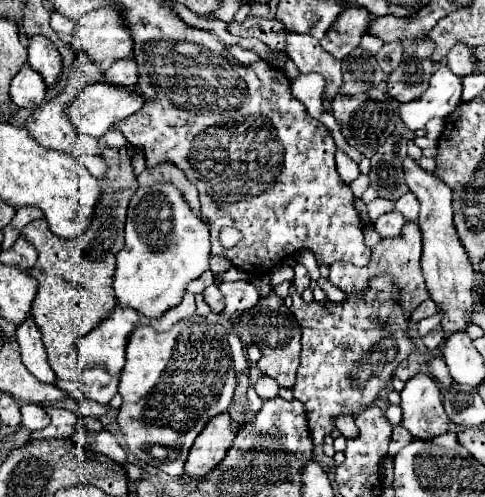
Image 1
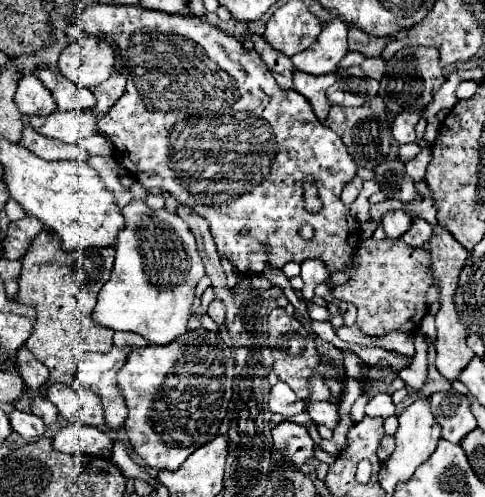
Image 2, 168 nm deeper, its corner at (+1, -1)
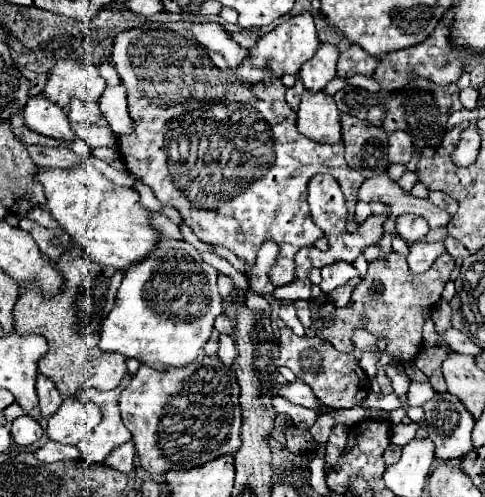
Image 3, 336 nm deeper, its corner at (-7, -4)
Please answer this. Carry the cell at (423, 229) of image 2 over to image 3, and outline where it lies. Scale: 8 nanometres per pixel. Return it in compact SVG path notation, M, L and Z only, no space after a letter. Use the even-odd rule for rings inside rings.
M418 240L410 246L410 254L408 254L408 266L412 268L412 272L420 274L424 270L428 270L428 266L432 266L432 262L444 252L444 244L442 242L424 242Z

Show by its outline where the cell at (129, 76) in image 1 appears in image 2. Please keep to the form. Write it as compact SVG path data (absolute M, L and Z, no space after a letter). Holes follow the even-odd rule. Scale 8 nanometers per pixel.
M114 73L108 81L100 83L94 89L94 97L96 97L94 111L98 115L104 115L118 101L118 97L124 93L124 89L126 89L126 77L120 73Z

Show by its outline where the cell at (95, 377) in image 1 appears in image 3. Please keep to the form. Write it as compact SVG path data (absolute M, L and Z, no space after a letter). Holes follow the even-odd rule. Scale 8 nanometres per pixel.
M76 396L64 398L60 408L48 418L46 434L50 440L78 444L102 422L102 412L94 402L82 402Z

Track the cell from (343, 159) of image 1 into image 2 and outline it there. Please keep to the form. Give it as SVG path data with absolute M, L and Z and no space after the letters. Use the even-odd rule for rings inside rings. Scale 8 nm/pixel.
M354 177L354 179L344 187L344 191L342 191L342 201L344 201L344 205L352 205L352 203L356 201L360 189L362 189L362 179L360 179L360 177Z

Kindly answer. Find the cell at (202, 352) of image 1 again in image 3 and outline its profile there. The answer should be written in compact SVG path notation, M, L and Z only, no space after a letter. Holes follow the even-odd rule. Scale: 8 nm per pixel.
M200 354L198 360L182 366L182 368L164 368L156 370L148 364L140 364L136 376L130 386L120 392L120 412L122 420L132 432L136 442L136 454L140 458L140 466L148 472L162 474L168 470L188 470L196 468L216 456L234 454L240 448L240 386L236 382L236 374L222 364L218 356Z

